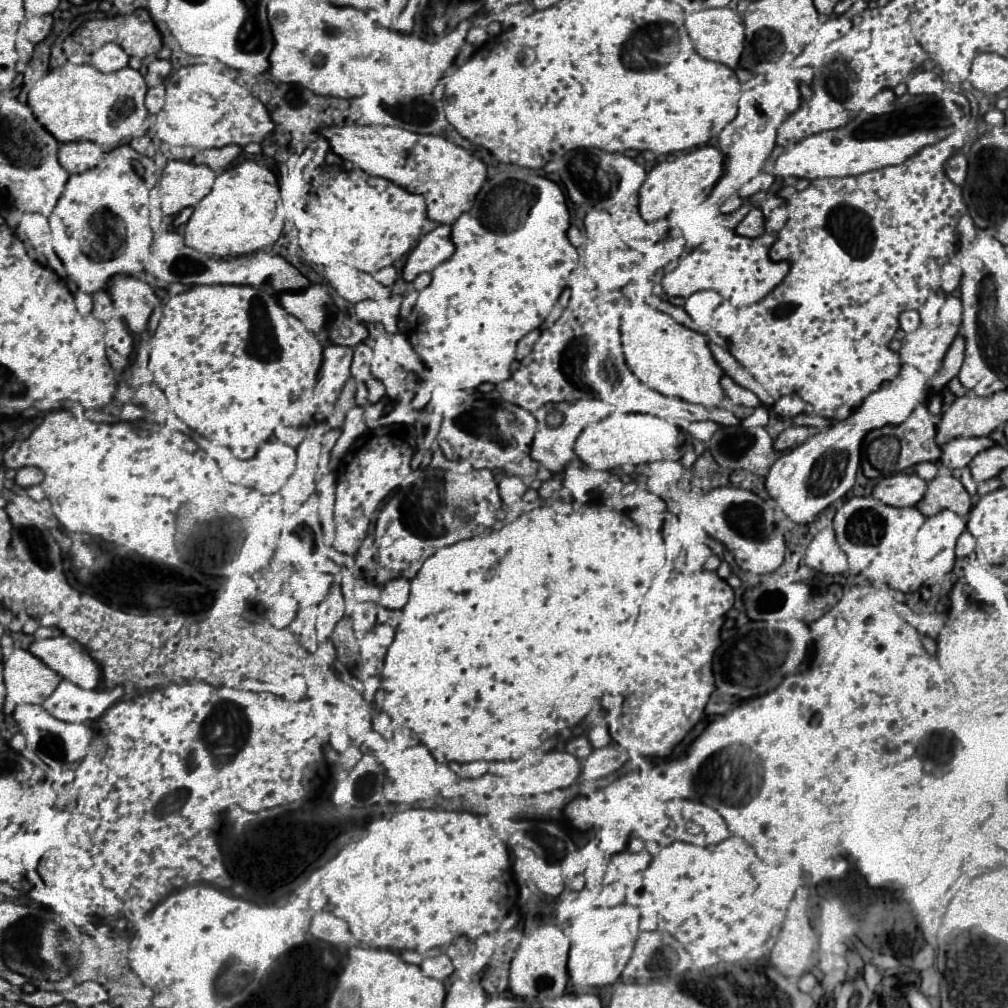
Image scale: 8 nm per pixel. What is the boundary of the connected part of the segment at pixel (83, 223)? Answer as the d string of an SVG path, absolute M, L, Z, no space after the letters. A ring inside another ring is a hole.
M127 144L111 148L95 168L69 176L63 194L49 216L49 232L55 252L59 254L67 274L77 282L81 292L101 290L111 276L121 272L139 274L145 268L151 234L149 194L155 184L157 166L153 158L141 158L141 154L137 154ZM131 160L143 162L147 168L145 178L139 178L133 172ZM95 218L107 218L107 236L105 228Z

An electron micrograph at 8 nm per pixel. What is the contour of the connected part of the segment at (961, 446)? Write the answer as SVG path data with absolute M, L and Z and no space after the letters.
M959 438L951 440L945 446L941 446L941 454L937 458L937 464L953 470L953 468L963 468L967 466L977 452L987 448L991 444L989 438Z

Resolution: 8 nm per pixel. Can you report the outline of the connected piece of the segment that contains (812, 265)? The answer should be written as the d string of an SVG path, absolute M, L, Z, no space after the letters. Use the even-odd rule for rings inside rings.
M955 130L953 134L941 138L935 144L923 146L913 158L909 158L903 164L897 166L887 166L881 170L873 170L855 178L829 178L829 177L845 177L845 176L827 176L821 180L803 180L799 181L795 188L797 194L793 198L795 204L795 216L787 220L785 228L775 234L773 244L769 246L769 260L779 264L779 262L787 262L789 270L785 274L785 278L759 302L745 306L745 308L735 308L729 302L721 302L719 308L713 312L711 318L711 328L725 340L725 348L727 352L737 360L739 366L743 366L747 372L753 374L753 378L757 382L761 382L761 386L777 400L785 394L799 394L807 404L813 406L815 414L827 418L827 420L845 420L851 414L851 408L855 408L855 404L861 404L871 392L875 392L875 388L879 388L879 384L883 380L893 380L897 376L899 370L899 358L895 352L889 350L889 344L895 336L895 332L899 330L899 314L905 310L919 310L923 306L923 302L927 300L927 296L933 290L939 290L939 280L941 280L941 268L943 264L955 254L957 250L957 236L955 236L955 224L959 220L959 216L965 214L965 204L963 204L963 196L961 196L961 188L951 184L951 180L947 180L945 172L943 172L943 164L947 162L947 158L959 150L963 146L963 132Z

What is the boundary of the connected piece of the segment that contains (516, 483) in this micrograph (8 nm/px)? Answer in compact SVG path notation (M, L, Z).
M503 476L497 486L499 486L501 500L503 500L507 506L515 504L515 502L523 496L523 492L527 490L525 482L523 482L519 476Z

